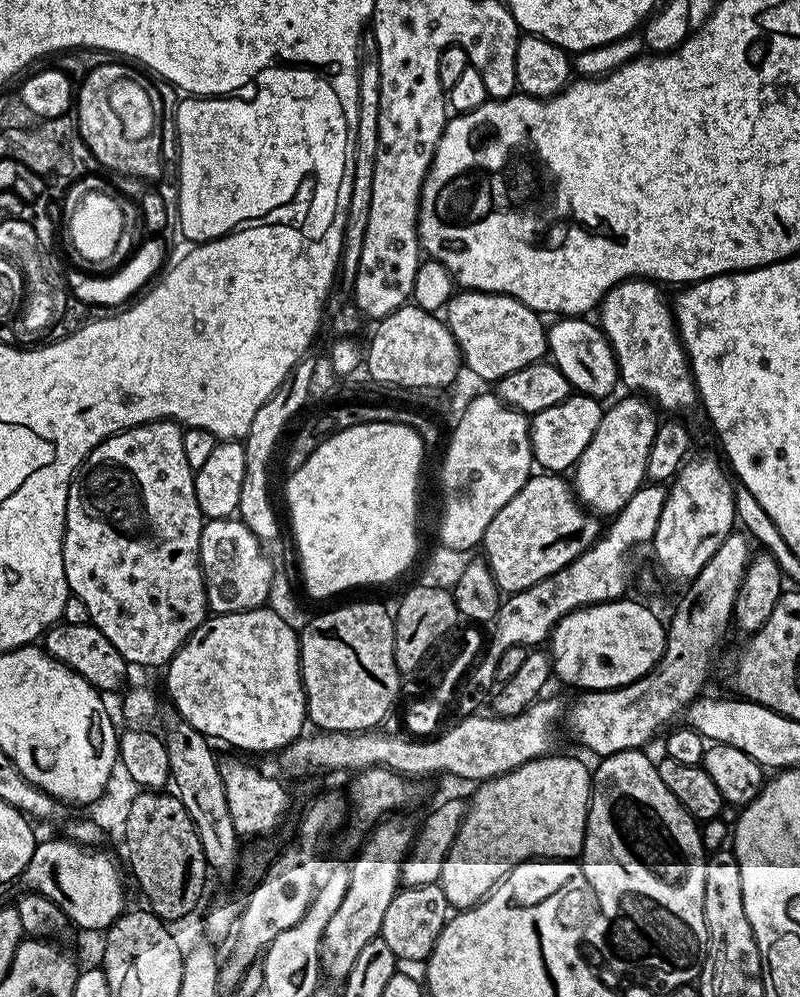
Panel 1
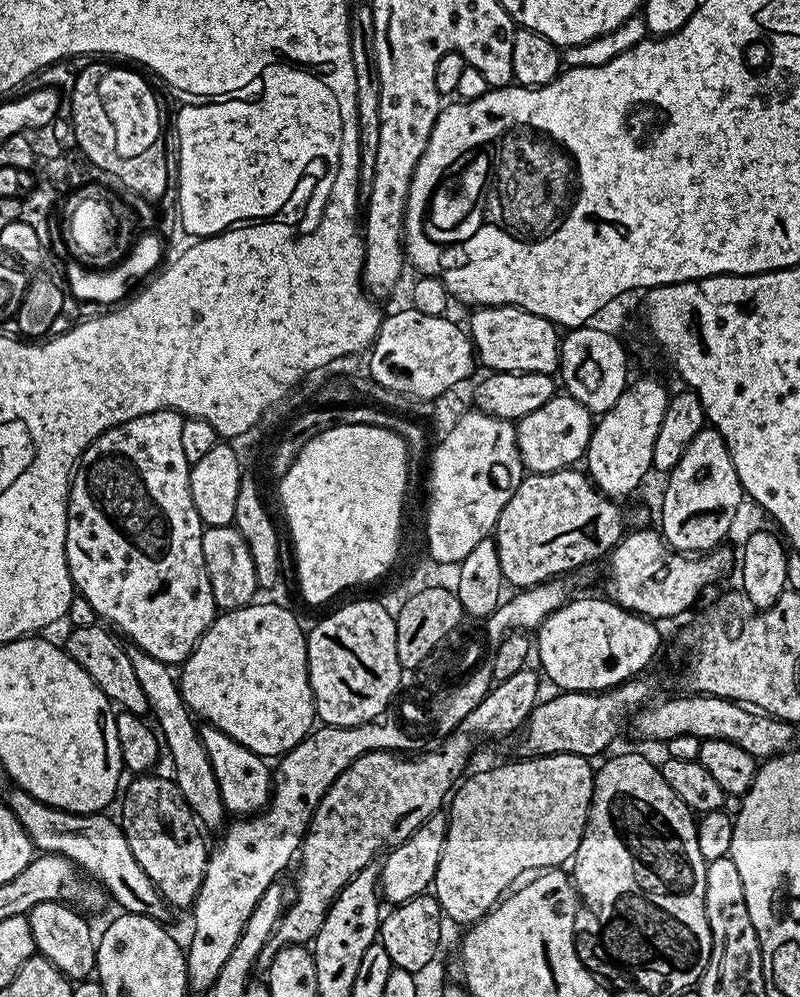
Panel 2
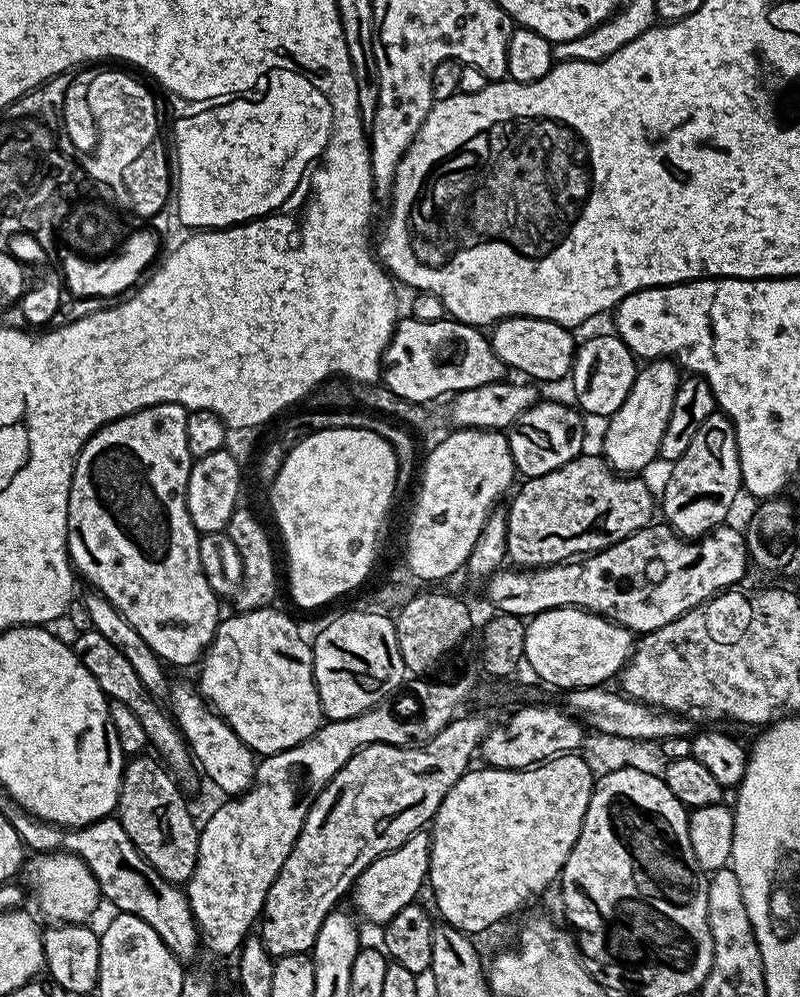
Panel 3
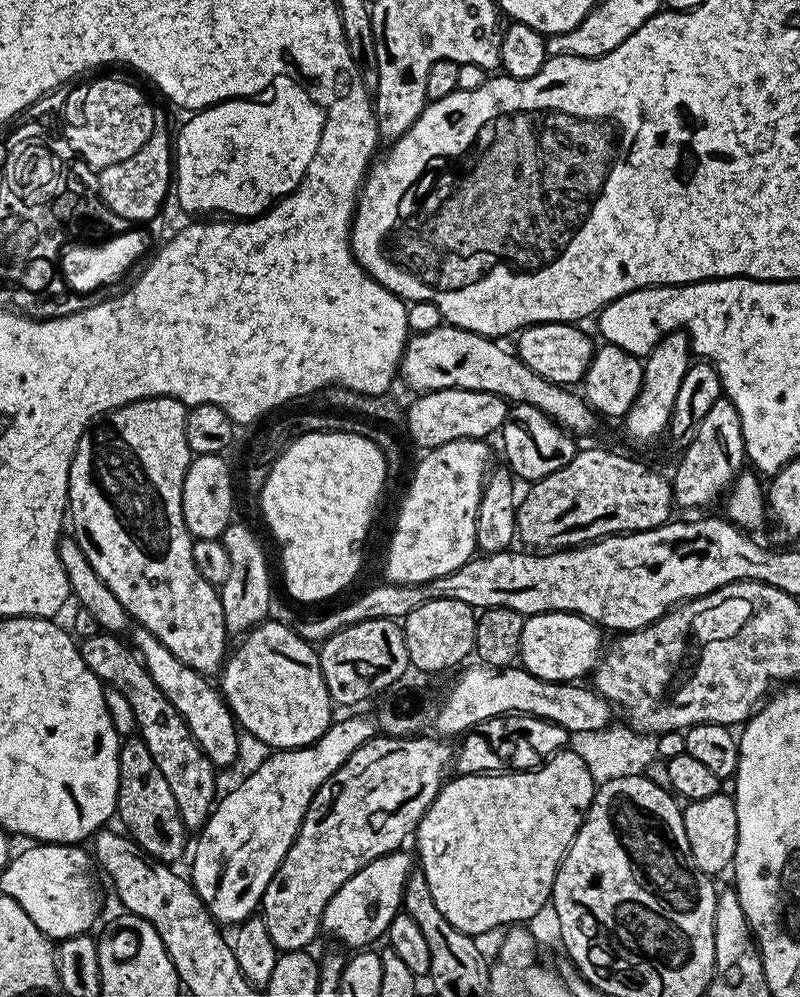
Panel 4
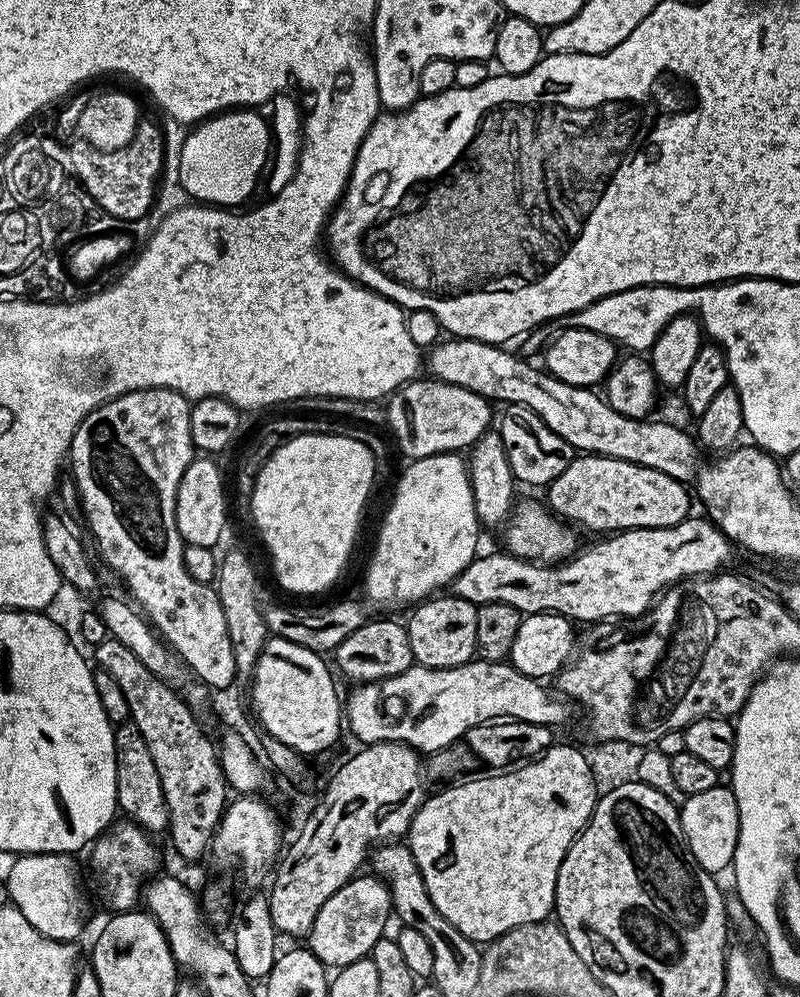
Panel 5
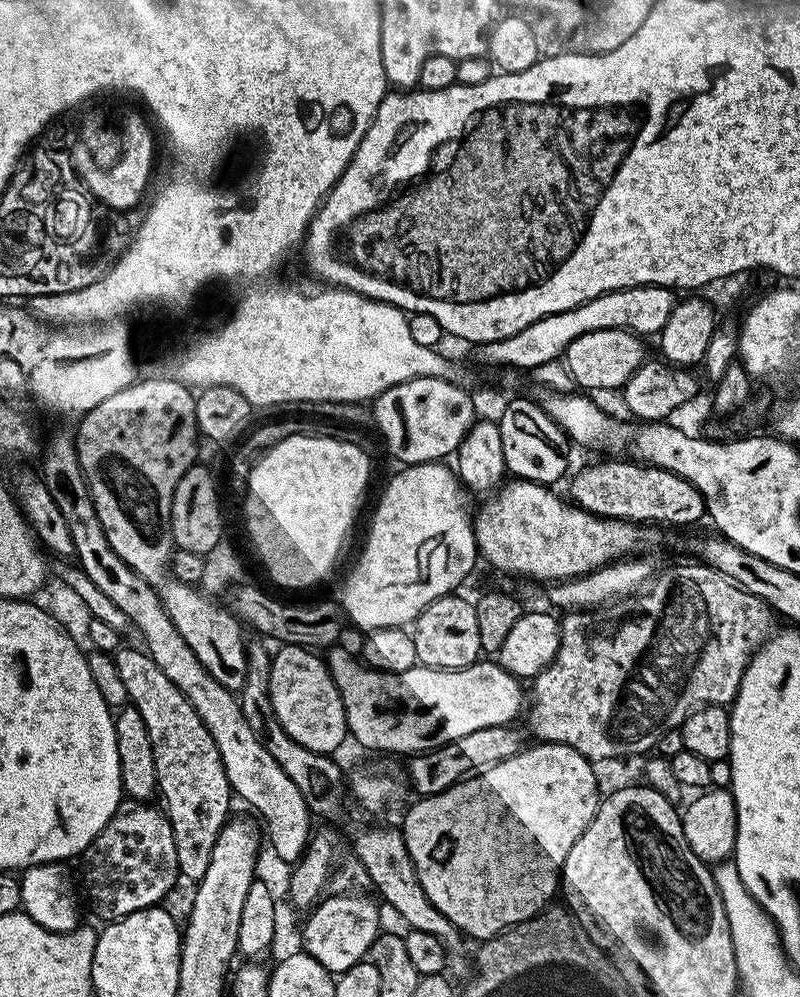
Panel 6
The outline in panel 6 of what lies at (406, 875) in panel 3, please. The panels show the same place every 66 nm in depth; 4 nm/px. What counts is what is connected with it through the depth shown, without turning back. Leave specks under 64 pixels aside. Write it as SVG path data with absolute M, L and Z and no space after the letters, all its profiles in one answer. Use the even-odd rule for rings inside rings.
M368 894L329 895L315 905L311 913L313 916L305 922L303 951L313 956L327 972L339 974L350 970L350 966L361 963L367 957L376 937L380 935L381 905L379 903L376 905L370 896Z

